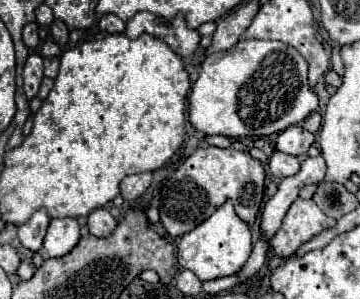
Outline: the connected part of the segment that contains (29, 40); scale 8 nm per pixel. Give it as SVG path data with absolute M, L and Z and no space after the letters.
M27 23L23 29L23 43L31 49L35 49L39 45L39 33L37 33L37 23Z

